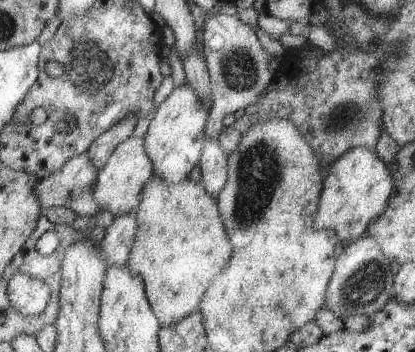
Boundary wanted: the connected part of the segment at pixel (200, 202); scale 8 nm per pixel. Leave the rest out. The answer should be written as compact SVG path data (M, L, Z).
M154 174L145 185L137 214L138 231L127 266L133 275L142 277L160 325L168 327L200 310L201 301L216 279L215 274L219 274L233 258L233 246L229 242L217 198L201 183L189 179L175 184L166 183Z

